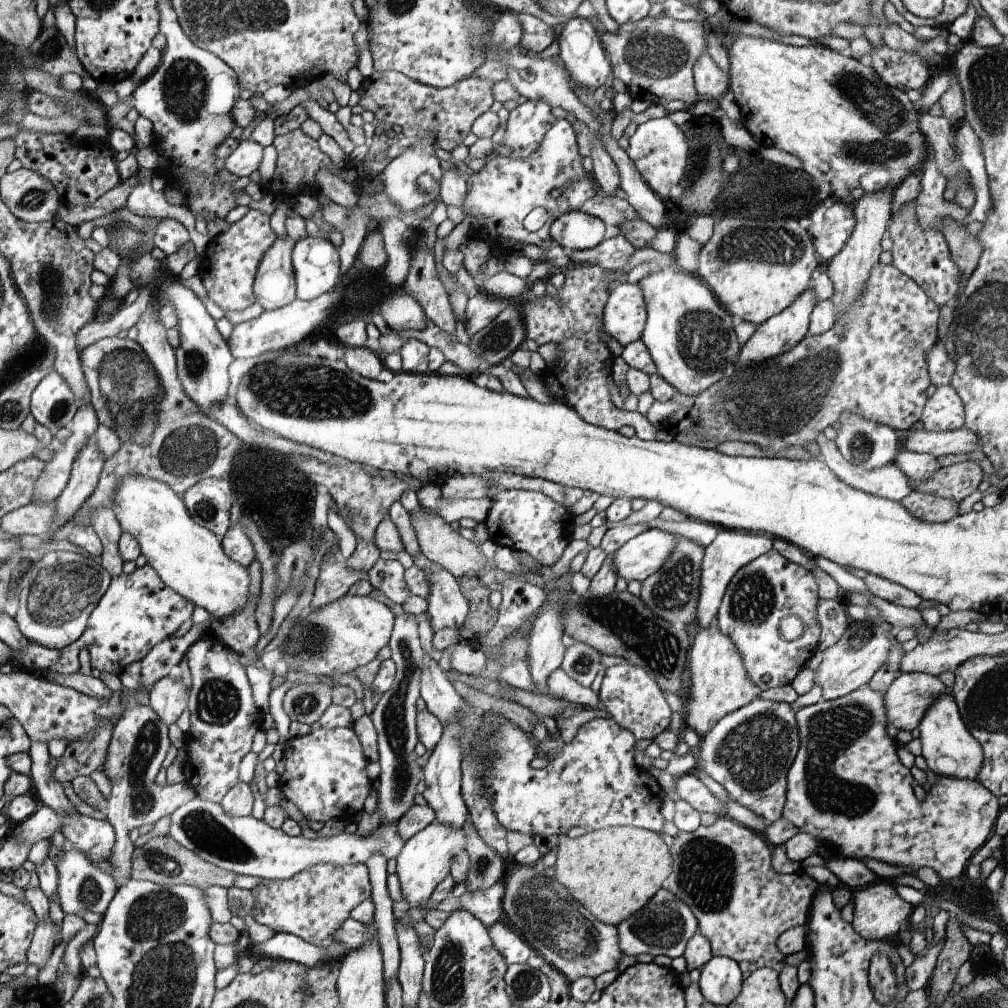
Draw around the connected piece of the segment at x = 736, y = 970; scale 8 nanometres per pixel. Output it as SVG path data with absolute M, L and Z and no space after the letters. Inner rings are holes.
M712 957L702 968L699 980L701 993L714 1005L728 1006L740 994L743 970L728 957Z

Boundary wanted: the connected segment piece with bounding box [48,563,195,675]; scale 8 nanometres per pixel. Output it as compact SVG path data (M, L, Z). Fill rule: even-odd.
M148 563L136 567L131 574L122 572L111 581L110 588L92 612L83 636L61 649L59 661L48 669L65 675L80 670L78 653L86 648L92 669L120 675L126 666L140 662L156 645L170 638L182 622L191 618L194 608L195 603L172 590Z

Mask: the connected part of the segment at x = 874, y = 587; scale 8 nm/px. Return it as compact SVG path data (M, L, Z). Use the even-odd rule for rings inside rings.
M870 574L863 578L866 582L870 594L880 597L888 602L903 607L918 608L922 604L923 598L918 596L913 590L908 590L901 584L889 581L881 576Z

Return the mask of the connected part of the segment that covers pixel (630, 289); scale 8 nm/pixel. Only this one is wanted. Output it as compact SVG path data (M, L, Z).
M638 283L616 285L603 311L604 330L623 347L640 340L647 310L643 290Z

